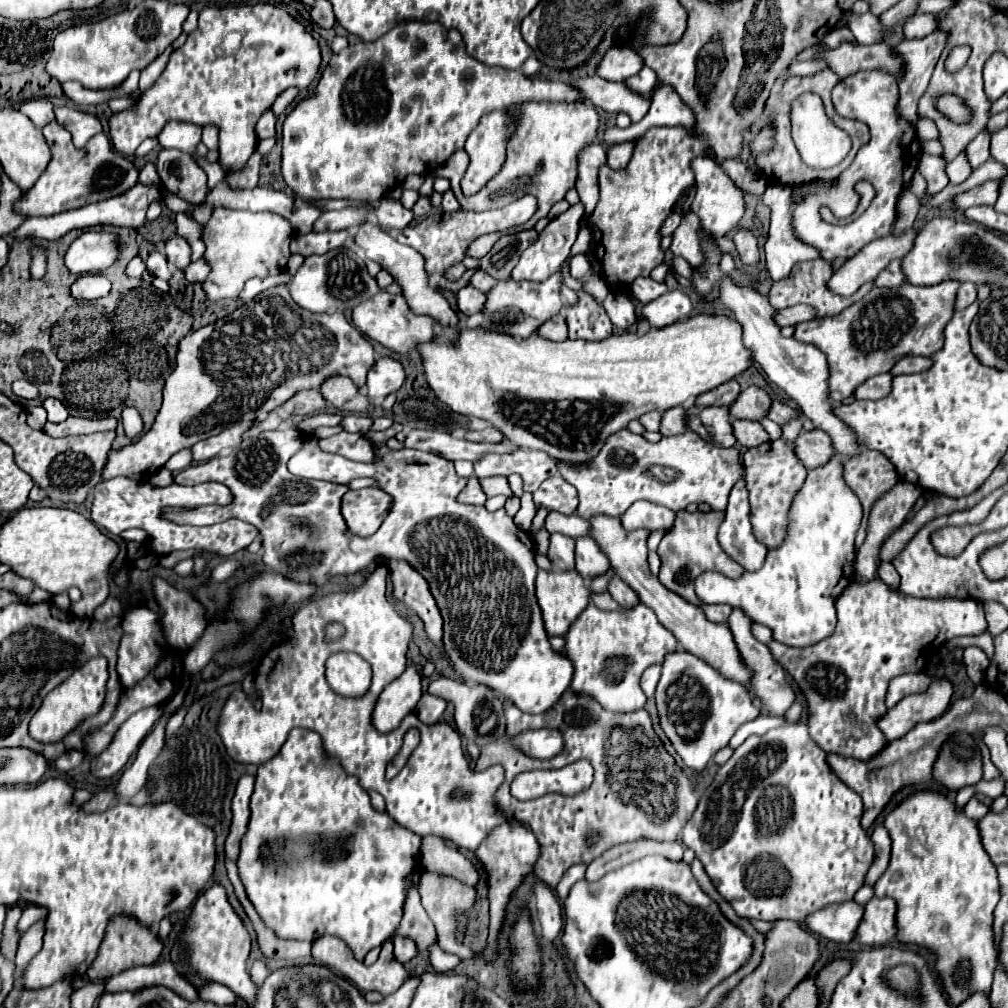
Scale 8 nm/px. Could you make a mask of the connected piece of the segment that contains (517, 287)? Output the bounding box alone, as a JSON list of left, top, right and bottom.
[479,273,563,339]

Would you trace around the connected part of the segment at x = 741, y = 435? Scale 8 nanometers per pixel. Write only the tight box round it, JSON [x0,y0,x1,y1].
[731,419,769,447]

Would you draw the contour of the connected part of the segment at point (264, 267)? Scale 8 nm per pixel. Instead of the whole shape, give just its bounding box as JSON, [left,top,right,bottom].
[203,209,295,301]

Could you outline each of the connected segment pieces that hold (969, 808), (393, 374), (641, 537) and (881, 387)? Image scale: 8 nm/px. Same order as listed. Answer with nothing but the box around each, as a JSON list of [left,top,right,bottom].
[[963,796,989,821],[367,357,405,403],[589,515,751,685],[855,373,891,399]]

